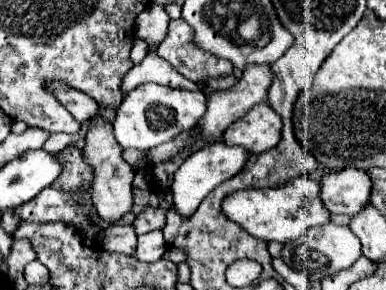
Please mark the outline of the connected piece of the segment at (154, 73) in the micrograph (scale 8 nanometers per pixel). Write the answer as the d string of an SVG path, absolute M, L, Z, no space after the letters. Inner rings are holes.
M150 51L140 65L136 65L128 71L128 77L124 77L124 93L132 91L134 87L148 83L148 81L160 83L160 85L166 85L166 87L186 89L186 91L200 91L200 87L196 83L182 77L162 57L158 57L156 51Z

